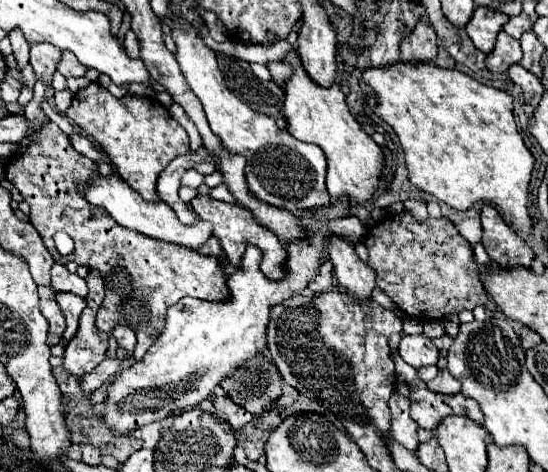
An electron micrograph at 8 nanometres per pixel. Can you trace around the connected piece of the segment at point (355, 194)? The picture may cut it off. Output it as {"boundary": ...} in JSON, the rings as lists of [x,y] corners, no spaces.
{"boundary":[[[290,51],[282,63],[292,67],[292,77],[282,85],[284,89],[284,105],[282,115],[288,123],[288,133],[294,135],[300,141],[316,143],[326,159],[328,159],[328,173],[326,173],[326,187],[330,191],[332,199],[338,199],[340,195],[348,195],[352,203],[364,203],[372,197],[380,173],[382,173],[382,149],[376,145],[376,141],[362,131],[362,125],[354,119],[354,115],[348,111],[346,97],[340,91],[340,87],[334,83],[330,87],[322,87],[310,79],[310,75],[304,71],[298,51]]]}

